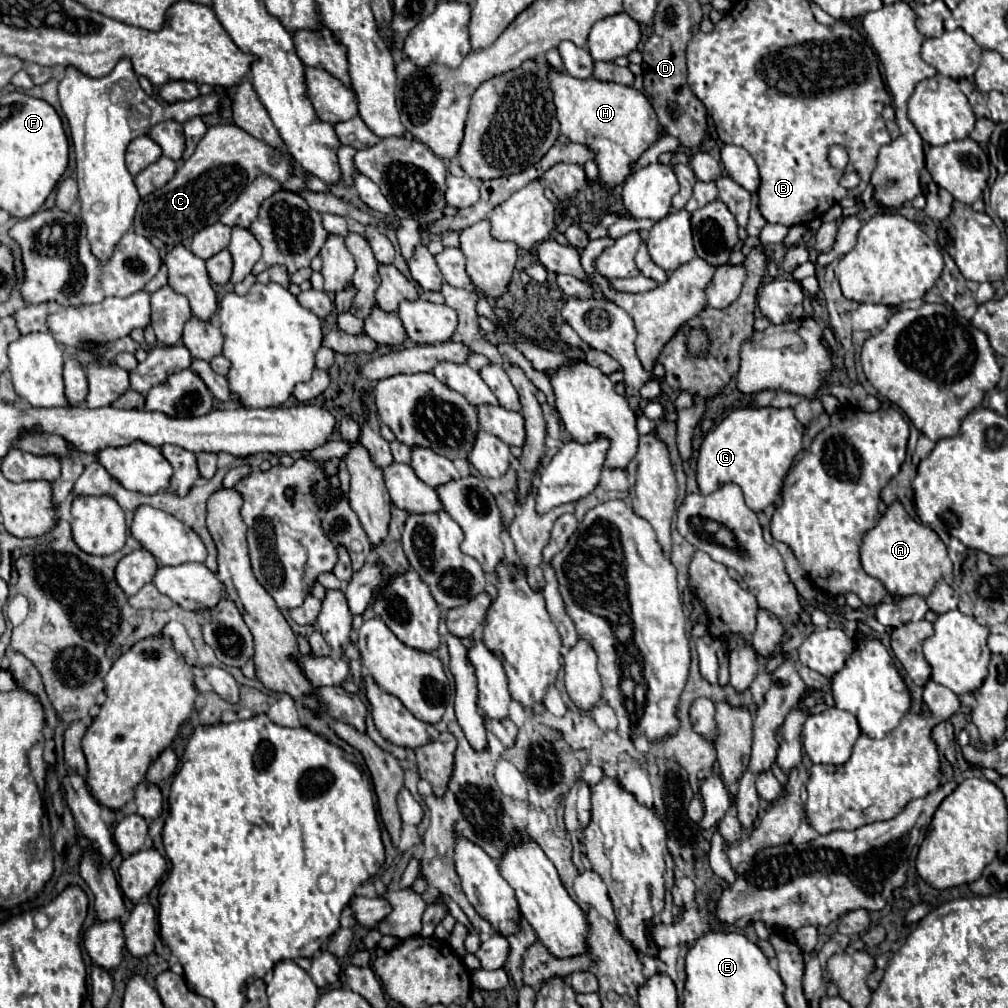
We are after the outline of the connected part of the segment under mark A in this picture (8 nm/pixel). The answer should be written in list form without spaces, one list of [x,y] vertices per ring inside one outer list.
[[[900,502],[888,506],[878,524],[864,534],[860,544],[860,560],[866,574],[876,578],[892,596],[918,594],[926,598],[932,594],[938,578],[952,572],[946,544],[932,528],[912,520]]]

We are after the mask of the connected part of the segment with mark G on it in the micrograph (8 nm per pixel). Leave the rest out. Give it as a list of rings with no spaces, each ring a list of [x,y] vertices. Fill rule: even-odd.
[[[746,406],[732,410],[702,440],[696,470],[702,494],[714,492],[724,482],[734,482],[742,488],[748,508],[754,512],[764,510],[768,504],[776,502],[782,480],[796,454],[802,450],[802,434],[804,426],[794,416],[794,408]]]

